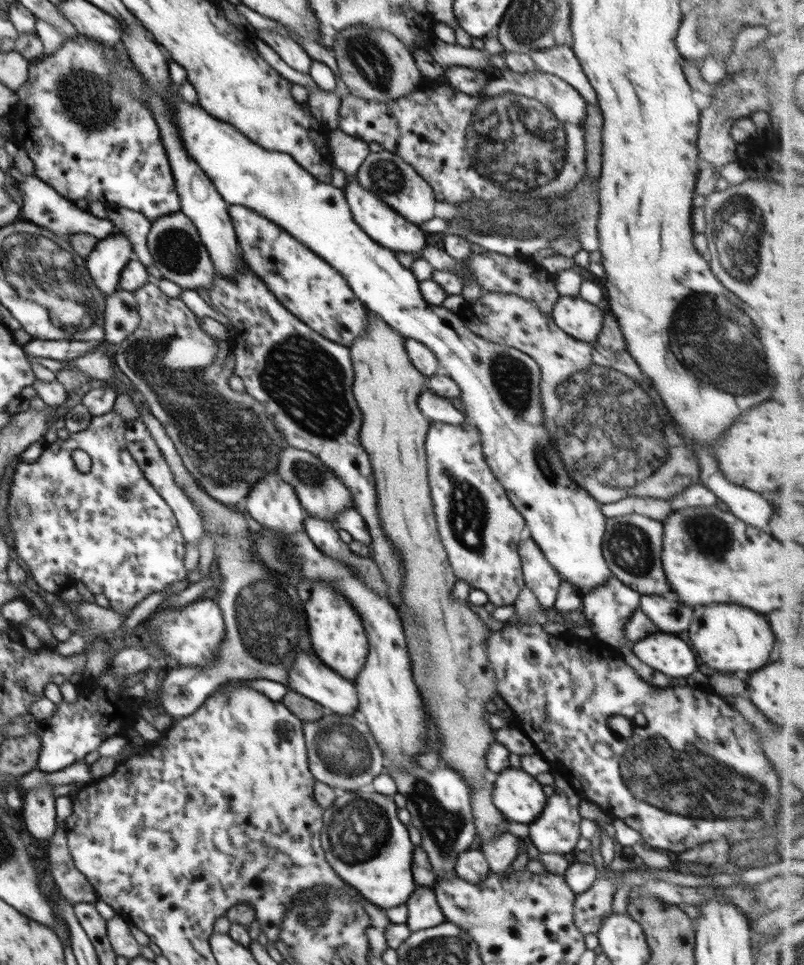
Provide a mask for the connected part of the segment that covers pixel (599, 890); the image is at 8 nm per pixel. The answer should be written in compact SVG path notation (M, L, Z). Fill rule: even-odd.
M612 872L610 877L599 877L594 884L581 895L575 895L574 924L583 937L588 934L597 935L603 920L612 913L612 899L614 898L614 882L617 876Z

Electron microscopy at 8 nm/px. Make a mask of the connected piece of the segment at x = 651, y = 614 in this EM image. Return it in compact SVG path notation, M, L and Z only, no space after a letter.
M641 595L639 609L664 632L682 632L690 626L693 608L664 596Z

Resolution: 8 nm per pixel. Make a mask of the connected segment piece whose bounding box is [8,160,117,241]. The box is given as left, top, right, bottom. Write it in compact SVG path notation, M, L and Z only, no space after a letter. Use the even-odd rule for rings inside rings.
M10 160L10 164L8 173L18 182L18 187L22 191L22 197L24 197L24 202L22 202L20 210L20 216L24 220L33 222L41 226L40 228L46 228L52 234L59 234L60 236L69 237L72 234L88 234L100 241L116 234L117 229L112 222L104 218L97 218L88 210L78 208L75 202L60 196L54 188L44 183L44 181L40 180L34 174L20 173L16 169L15 164L13 164L13 161Z

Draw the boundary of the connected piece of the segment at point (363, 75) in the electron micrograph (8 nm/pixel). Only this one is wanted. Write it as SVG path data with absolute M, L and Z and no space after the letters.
M355 24L334 37L335 59L350 94L371 101L400 98L422 86L422 74L409 48L388 29Z

